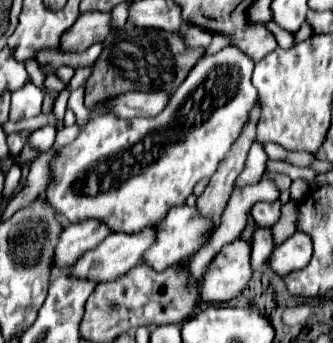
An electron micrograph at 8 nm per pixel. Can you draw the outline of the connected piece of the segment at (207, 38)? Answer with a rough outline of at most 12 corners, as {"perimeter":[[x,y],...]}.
{"perimeter":[[188,24],[184,43],[189,48],[206,48],[212,32]]}

